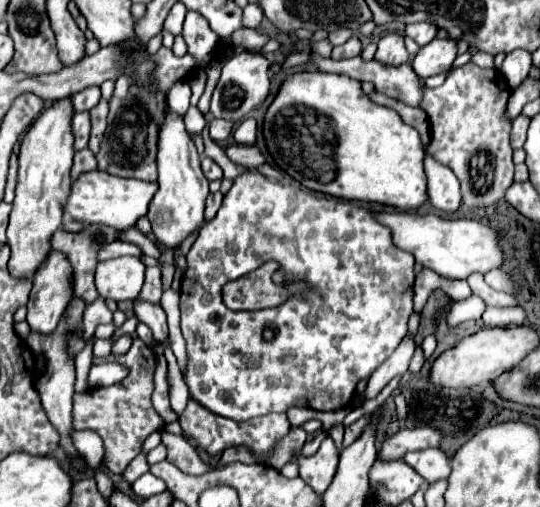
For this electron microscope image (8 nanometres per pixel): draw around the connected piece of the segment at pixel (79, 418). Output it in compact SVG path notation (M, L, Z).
M135 338L131 348L121 354L109 354L105 358L93 356L91 364L123 364L129 368L129 374L107 388L89 388L87 392L73 394L73 428L75 430L93 430L103 440L103 462L113 474L121 474L127 464L141 452L145 438L163 426L163 420L151 406L153 394L153 372L155 372L155 354L153 350L141 340Z

